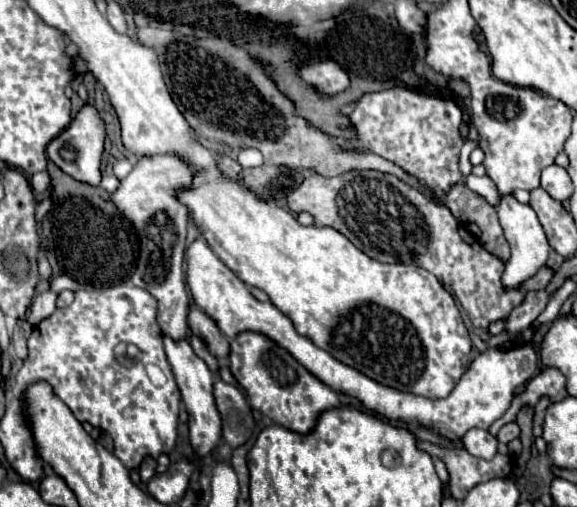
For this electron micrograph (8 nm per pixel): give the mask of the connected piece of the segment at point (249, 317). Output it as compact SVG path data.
M197 240L187 248L187 282L191 288L191 294L197 302L197 306L217 322L221 332L229 336L231 340L241 332L259 332L267 338L271 338L275 344L285 348L299 364L303 364L311 374L315 374L323 384L329 388L357 398L367 412L375 412L377 416L383 416L387 420L401 420L405 424L419 422L425 428L433 430L435 434L447 438L447 440L461 440L469 428L489 428L495 420L499 420L507 408L511 406L515 388L525 384L529 378L533 378L537 370L537 350L531 342L519 344L511 350L497 350L489 348L481 352L469 366L469 370L461 376L457 386L447 398L423 398L409 392L399 392L395 388L383 386L359 370L335 360L329 352L317 348L307 336L301 336L293 322L271 302L259 302L247 288L245 282L241 282L203 242Z

